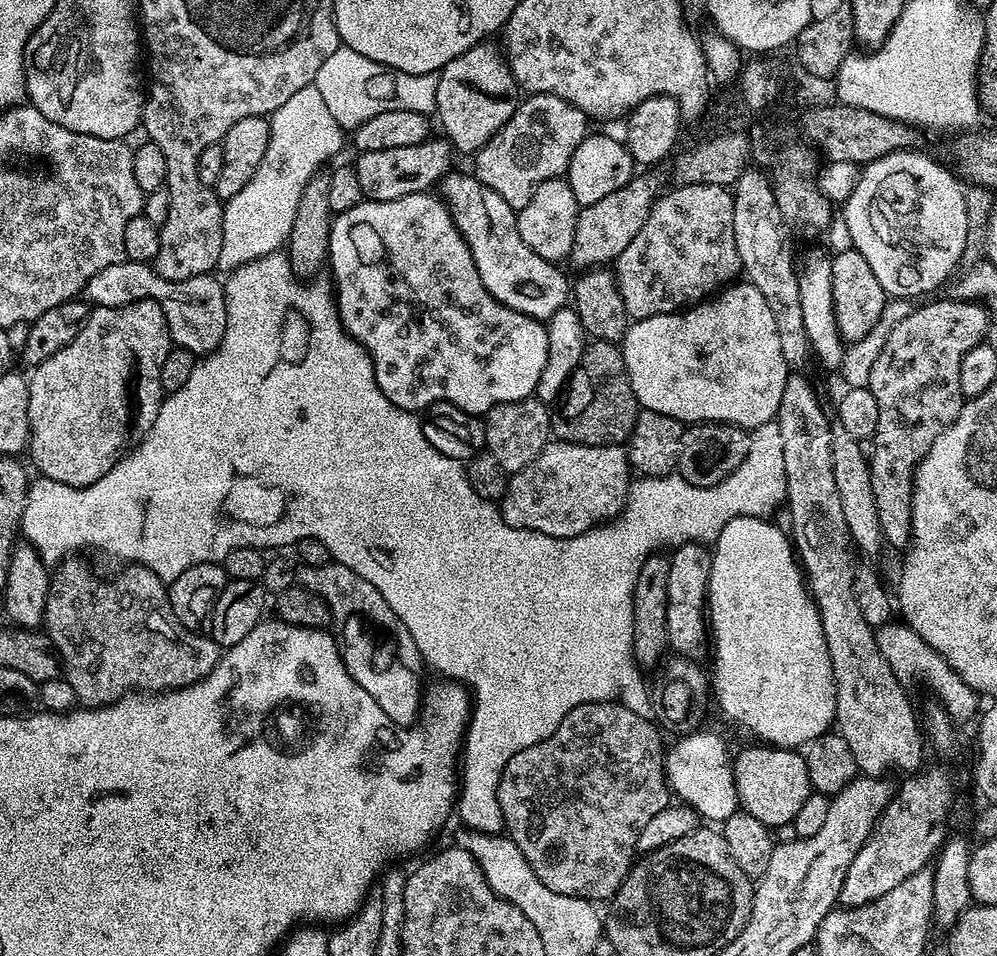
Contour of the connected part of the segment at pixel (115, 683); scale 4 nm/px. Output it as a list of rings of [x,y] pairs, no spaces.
[[[65,558],[55,565],[48,582],[48,597],[46,598],[42,628],[50,638],[50,642],[55,646],[56,653],[60,656],[60,667],[64,679],[70,682],[70,686],[74,686],[77,701],[86,708],[99,708],[105,704],[113,703],[119,700],[121,696],[127,696],[130,690],[151,694],[153,692],[166,692],[170,688],[182,688],[186,684],[193,684],[202,678],[206,678],[206,674],[210,674],[210,670],[214,670],[214,666],[219,662],[222,655],[222,649],[212,640],[211,635],[204,632],[191,632],[186,626],[182,626],[182,622],[178,622],[178,618],[174,618],[174,610],[168,601],[168,589],[165,581],[160,580],[158,574],[154,574],[154,570],[150,570],[144,564],[128,564],[121,568],[124,569],[113,580],[99,580],[80,561],[80,558]]]

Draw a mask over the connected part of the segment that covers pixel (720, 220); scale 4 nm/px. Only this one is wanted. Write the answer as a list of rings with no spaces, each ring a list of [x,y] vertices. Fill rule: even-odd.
[[[681,184],[673,189],[652,205],[634,242],[614,261],[616,285],[632,320],[690,308],[731,285],[742,272],[734,242],[733,193],[713,184]]]

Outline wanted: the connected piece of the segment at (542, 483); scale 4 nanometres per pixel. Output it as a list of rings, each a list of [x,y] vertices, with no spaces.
[[[553,439],[530,466],[509,475],[498,507],[512,528],[525,528],[554,538],[574,538],[612,521],[623,510],[628,501],[628,472],[628,453],[621,445],[590,446]]]

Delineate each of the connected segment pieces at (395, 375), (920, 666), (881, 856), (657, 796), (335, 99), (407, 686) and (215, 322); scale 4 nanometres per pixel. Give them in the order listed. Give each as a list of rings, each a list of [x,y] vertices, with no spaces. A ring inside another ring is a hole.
[[[426,191],[406,194],[402,198],[393,200],[366,198],[350,210],[335,213],[332,217],[326,264],[329,269],[332,267],[330,280],[334,285],[336,309],[340,311],[340,321],[343,322],[345,330],[370,354],[374,366],[374,378],[382,394],[386,394],[386,398],[390,398],[394,406],[420,414],[431,404],[437,404],[441,400],[458,406],[458,410],[466,410],[471,416],[483,417],[494,406],[515,400],[526,400],[535,393],[538,378],[542,374],[542,366],[546,366],[546,327],[539,320],[502,306],[502,302],[494,299],[490,290],[482,286],[482,278],[474,266],[472,251],[458,230],[452,211],[439,195]]]
[[[889,622],[875,629],[875,634],[878,650],[882,652],[882,658],[890,665],[897,679],[901,682],[909,682],[908,680],[917,676],[918,679],[925,680],[953,721],[961,722],[960,720],[968,720],[972,715],[973,717],[977,715],[977,692],[970,686],[966,686],[966,682],[958,678],[956,671],[930,645],[922,642],[922,638],[913,628],[909,628],[903,622]]]
[[[928,768],[909,775],[901,788],[895,789],[890,803],[885,806],[884,813],[876,819],[876,825],[866,838],[862,850],[854,854],[854,862],[850,862],[850,870],[846,870],[846,878],[842,882],[839,903],[846,908],[857,908],[863,904],[877,900],[882,894],[890,894],[898,882],[906,882],[910,874],[925,871],[933,863],[934,857],[944,844],[948,831],[948,815],[952,812],[952,799],[956,792],[952,789],[952,780],[944,768]]]
[[[604,700],[600,704],[583,704],[570,710],[570,714],[562,718],[558,730],[550,734],[550,738],[546,738],[541,744],[521,750],[520,753],[514,754],[514,758],[510,758],[510,762],[506,762],[502,770],[502,778],[498,782],[498,802],[502,806],[504,827],[507,835],[511,836],[512,841],[518,846],[518,850],[526,854],[526,862],[530,862],[534,874],[538,874],[538,878],[542,878],[542,882],[546,882],[550,890],[593,902],[601,902],[600,900],[608,902],[616,895],[622,882],[627,878],[628,872],[632,869],[634,857],[638,852],[636,846],[638,834],[642,834],[646,822],[650,822],[654,814],[662,814],[662,810],[670,803],[668,776],[664,772],[666,744],[660,741],[660,736],[662,736],[661,729],[652,720],[642,718],[642,714],[634,714],[634,710],[626,710],[626,706],[618,702]]]
[[[341,46],[334,50],[334,54],[330,54],[330,58],[326,58],[326,62],[322,62],[314,83],[318,94],[322,94],[322,99],[328,104],[344,104],[343,123],[355,126],[366,122],[366,118],[374,118],[374,114],[382,114],[385,110],[431,113],[436,106],[438,80],[437,73],[406,74],[402,70],[394,70],[382,62],[366,58],[366,54],[358,54],[358,50]]]
[[[329,562],[322,566],[303,565],[298,572],[299,587],[322,597],[332,611],[331,627],[346,670],[382,706],[382,714],[401,726],[416,723],[426,691],[426,665],[420,658],[410,630],[402,626],[398,614],[390,610],[386,598],[346,566]]]
[[[125,258],[122,262],[114,262],[114,266],[106,266],[106,270],[98,270],[98,274],[86,282],[82,296],[89,305],[98,308],[117,308],[139,300],[158,302],[169,325],[174,326],[175,347],[190,350],[200,358],[220,345],[226,330],[224,285],[214,277],[209,274],[185,280],[167,280],[156,273],[152,264]]]

